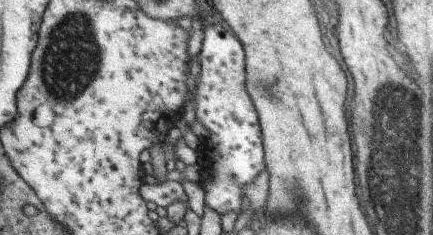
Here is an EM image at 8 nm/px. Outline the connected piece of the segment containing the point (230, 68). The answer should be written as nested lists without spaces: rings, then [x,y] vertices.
[[[204,24],[203,42],[197,58],[200,61],[201,72],[195,81],[195,116],[208,131],[209,137],[199,140],[197,152],[203,155],[209,162],[208,166],[202,166],[198,185],[205,192],[205,205],[217,211],[219,215],[228,212],[240,213],[242,198],[247,197],[244,186],[253,183],[255,177],[265,169],[263,163],[263,143],[261,143],[261,129],[257,121],[257,111],[245,91],[245,55],[241,41],[225,31],[221,25]]]

